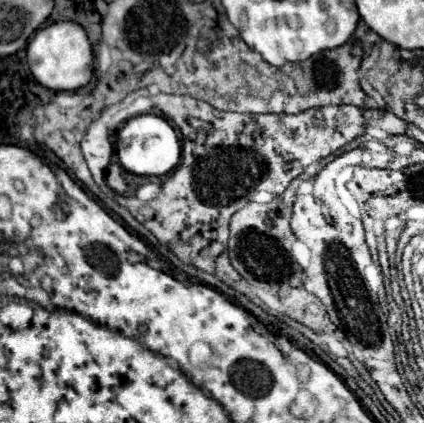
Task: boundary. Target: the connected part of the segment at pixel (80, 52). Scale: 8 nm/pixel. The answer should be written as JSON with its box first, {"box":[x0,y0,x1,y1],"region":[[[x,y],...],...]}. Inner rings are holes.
{"box":[28,22,92,90],"region":[[[54,22],[40,28],[28,42],[28,66],[34,78],[52,90],[78,90],[92,78],[92,46],[84,28],[76,22]]]}

